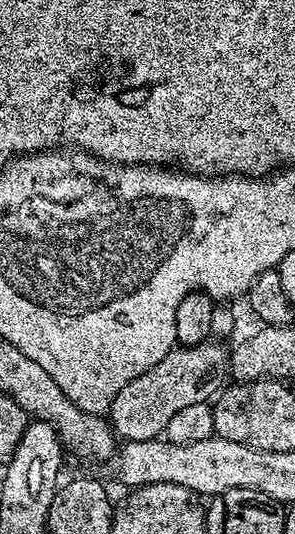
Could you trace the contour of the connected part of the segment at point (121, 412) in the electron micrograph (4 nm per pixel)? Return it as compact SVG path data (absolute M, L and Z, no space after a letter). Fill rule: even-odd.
M212 340L200 345L173 347L158 364L130 380L111 402L108 422L113 433L127 442L154 439L163 433L175 412L215 397L220 388L220 374L228 360L227 351L223 348L221 343Z

